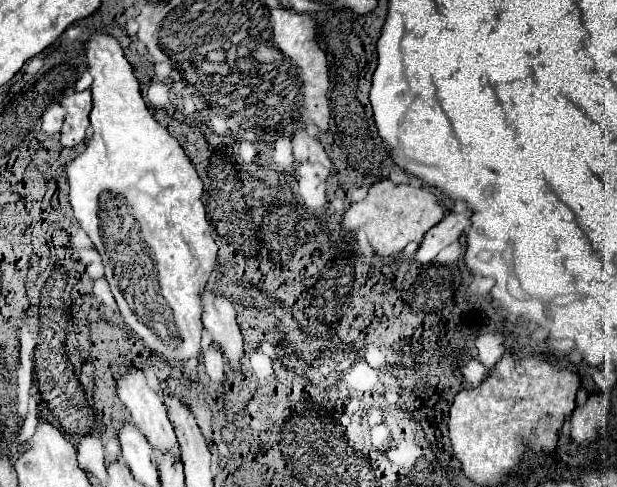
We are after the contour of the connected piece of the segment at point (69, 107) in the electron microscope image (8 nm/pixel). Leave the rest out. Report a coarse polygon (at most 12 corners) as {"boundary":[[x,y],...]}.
{"boundary":[[91,90],[61,100],[67,110],[61,144],[85,140],[92,110]]}

